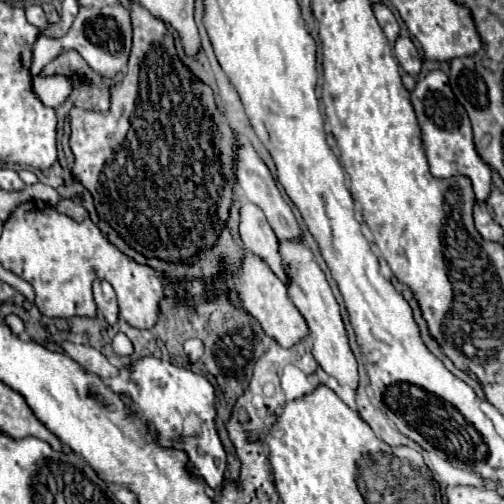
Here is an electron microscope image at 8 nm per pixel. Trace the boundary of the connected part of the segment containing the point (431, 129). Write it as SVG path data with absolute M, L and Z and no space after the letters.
M432 71L424 79L416 83L416 89L412 91L412 105L422 129L424 149L430 161L430 171L438 179L448 177L468 177L472 181L472 189L478 201L486 201L492 193L492 179L490 179L490 167L478 157L472 141L472 127L470 119L464 111L464 107L454 99L454 93L448 85L448 75L442 71Z

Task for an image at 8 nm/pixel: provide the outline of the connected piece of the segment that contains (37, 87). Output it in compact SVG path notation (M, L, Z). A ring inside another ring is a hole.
M36 75L32 89L44 105L50 105L50 101L64 101L70 95L70 81L62 75L52 75L52 77Z

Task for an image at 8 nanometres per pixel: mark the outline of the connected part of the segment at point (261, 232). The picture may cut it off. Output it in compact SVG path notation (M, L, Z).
M244 203L240 207L240 237L244 241L244 247L266 261L282 283L290 283L280 255L280 241L268 225L264 213L254 203Z

